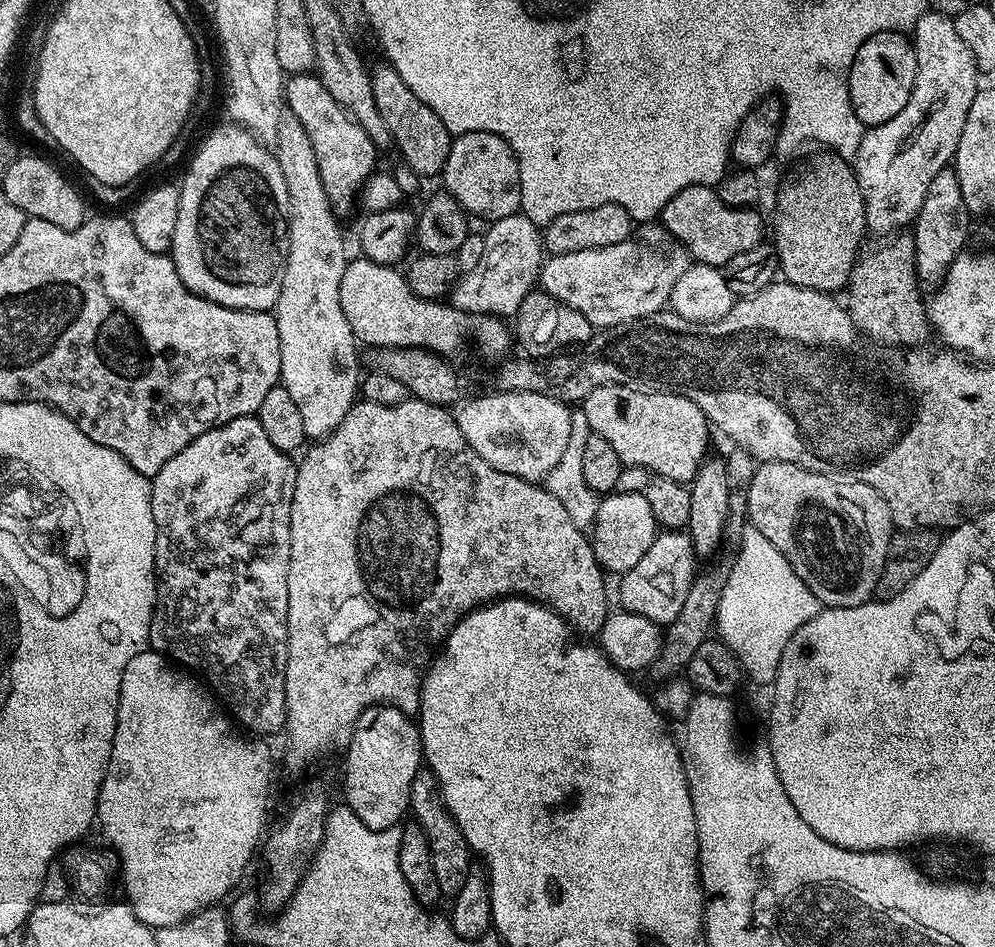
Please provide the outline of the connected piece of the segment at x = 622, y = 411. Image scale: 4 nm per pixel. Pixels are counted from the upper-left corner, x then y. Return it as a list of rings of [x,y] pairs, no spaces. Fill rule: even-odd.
[[[621,384],[598,386],[582,402],[588,431],[606,438],[621,465],[645,468],[680,484],[688,484],[704,463],[708,452],[708,419],[690,398],[669,392],[639,392]]]

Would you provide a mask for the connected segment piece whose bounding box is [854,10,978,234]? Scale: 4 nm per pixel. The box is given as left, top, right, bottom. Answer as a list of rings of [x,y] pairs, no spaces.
[[[925,10],[910,29],[910,36],[916,51],[916,81],[910,102],[894,118],[868,128],[854,157],[869,233],[895,234],[915,221],[934,174],[953,163],[966,116],[978,91],[974,54],[958,38],[953,17]]]

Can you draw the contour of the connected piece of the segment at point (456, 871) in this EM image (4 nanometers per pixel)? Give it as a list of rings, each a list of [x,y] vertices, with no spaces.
[[[421,770],[416,773],[412,787],[410,812],[415,823],[419,824],[421,830],[428,836],[430,858],[434,858],[434,871],[438,878],[441,897],[455,898],[458,890],[462,890],[462,886],[466,886],[466,878],[470,871],[468,863],[474,860],[474,856],[467,842],[462,838],[460,827],[454,822],[454,818],[448,813],[448,807],[440,799],[436,779],[432,772]]]

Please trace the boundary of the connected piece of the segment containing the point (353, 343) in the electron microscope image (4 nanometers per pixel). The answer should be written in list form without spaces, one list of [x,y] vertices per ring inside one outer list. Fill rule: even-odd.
[[[286,114],[278,122],[274,155],[278,166],[282,166],[282,178],[286,178],[288,199],[288,261],[274,309],[278,322],[278,342],[282,350],[280,384],[289,392],[302,414],[305,437],[309,441],[319,442],[339,426],[342,418],[346,418],[352,405],[357,403],[362,388],[360,356],[356,353],[358,341],[350,330],[350,322],[346,322],[346,314],[342,314],[342,302],[338,298],[350,253],[344,249],[344,236],[336,221],[339,220],[337,213],[332,211],[330,198],[326,198],[326,186],[322,186],[322,174],[318,174],[318,158],[314,158],[314,146],[310,146],[310,138],[306,138],[306,130],[298,118]]]

